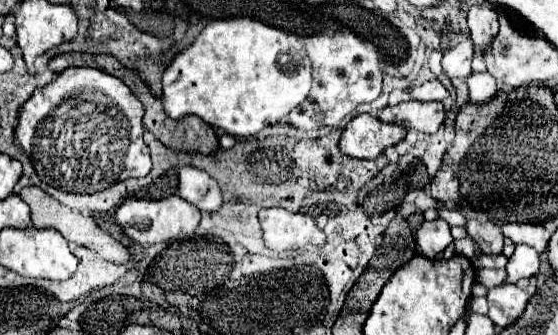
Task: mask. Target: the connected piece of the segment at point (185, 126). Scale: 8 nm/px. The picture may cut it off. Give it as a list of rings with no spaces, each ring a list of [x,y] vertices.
[[[61,53],[61,55],[51,57],[51,61],[49,61],[49,69],[51,69],[53,73],[59,73],[59,71],[71,67],[71,65],[77,65],[77,67],[95,67],[95,69],[101,69],[101,71],[105,71],[105,73],[109,73],[109,75],[115,75],[115,77],[123,79],[123,83],[137,95],[137,99],[139,99],[139,101],[143,103],[143,107],[145,107],[145,115],[143,115],[143,125],[145,125],[145,129],[151,131],[151,133],[153,133],[161,143],[165,143],[167,147],[175,147],[175,149],[181,149],[181,151],[199,151],[199,153],[205,153],[205,155],[211,153],[211,151],[215,151],[215,149],[219,147],[215,129],[213,129],[211,125],[207,125],[205,121],[201,121],[201,119],[195,117],[195,115],[185,115],[185,117],[181,117],[181,119],[171,119],[171,117],[167,117],[167,113],[163,111],[161,99],[157,99],[157,97],[149,91],[149,87],[141,81],[141,77],[139,77],[133,69],[127,69],[127,67],[121,65],[115,57],[111,57],[111,55],[91,55],[91,53]]]

